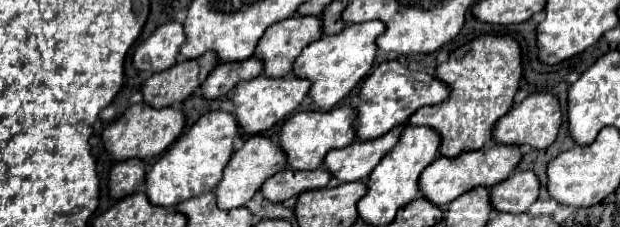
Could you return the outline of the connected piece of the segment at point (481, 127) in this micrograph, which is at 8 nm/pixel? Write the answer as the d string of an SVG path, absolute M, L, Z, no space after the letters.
M479 36L477 40L471 40L469 44L457 48L455 52L449 54L447 62L437 64L435 68L435 78L441 80L443 84L449 86L449 98L437 106L427 106L427 108L419 108L411 118L409 124L411 126L429 126L433 128L439 136L441 136L441 156L459 156L463 152L471 152L471 150L479 150L485 144L491 142L491 130L493 124L507 114L507 110L511 110L513 106L513 96L519 88L519 80L521 80L521 50L519 44L511 38L511 36Z

